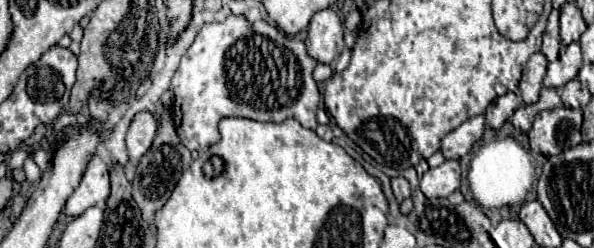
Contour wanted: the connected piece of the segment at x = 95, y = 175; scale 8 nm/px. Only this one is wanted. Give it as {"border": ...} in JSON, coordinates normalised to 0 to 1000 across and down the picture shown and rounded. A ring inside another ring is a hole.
{"border":[[[158,625],[145,665],[135,746],[111,810],[108,859],[114,875],[131,875],[148,835],[162,819],[178,819],[182,786],[185,786],[185,673],[165,625]]]}

